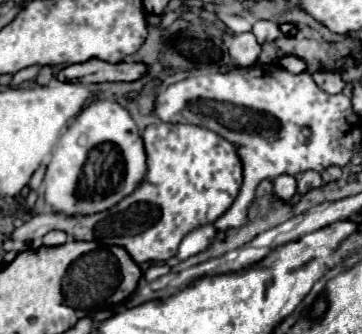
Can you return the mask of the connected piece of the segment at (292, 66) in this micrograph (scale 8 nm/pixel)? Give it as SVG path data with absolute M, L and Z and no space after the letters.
M284 56L284 58L280 60L280 66L286 68L288 72L294 72L294 74L306 70L306 62L304 62L302 58L298 58L298 56Z

